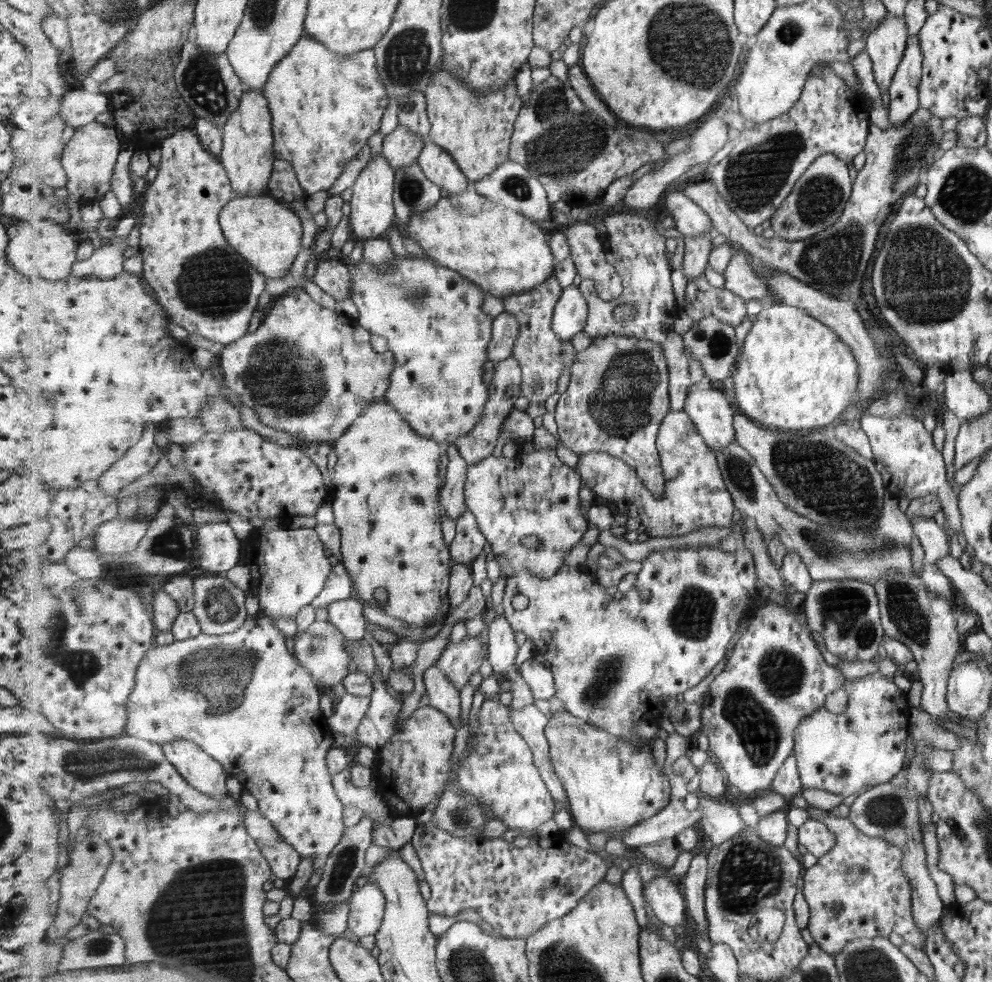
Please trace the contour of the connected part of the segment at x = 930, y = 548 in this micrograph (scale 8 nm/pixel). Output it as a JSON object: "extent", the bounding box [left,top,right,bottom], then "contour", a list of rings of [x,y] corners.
{"extent":[911,516,949,564],"contour":[[[915,516],[911,519],[912,534],[917,536],[917,540],[924,551],[924,562],[934,564],[949,554],[949,544],[947,535],[943,527],[939,527],[933,518]]]}

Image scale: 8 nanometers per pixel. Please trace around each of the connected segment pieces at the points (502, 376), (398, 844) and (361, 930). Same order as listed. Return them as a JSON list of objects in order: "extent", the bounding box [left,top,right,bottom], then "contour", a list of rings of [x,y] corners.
[{"extent":[454,356,522,465],"contour":[[[511,356],[504,362],[495,364],[494,378],[489,385],[489,399],[485,403],[485,411],[481,421],[475,425],[472,432],[466,436],[461,436],[454,444],[461,453],[461,456],[468,462],[469,465],[477,464],[485,458],[493,454],[493,450],[499,444],[499,436],[501,436],[501,429],[507,416],[511,414],[515,400],[521,396],[522,383],[522,369],[515,356]]]},{"extent":[372,817,417,851],"contour":[[[397,817],[396,825],[381,826],[374,831],[372,836],[373,845],[380,847],[387,847],[390,851],[401,851],[401,848],[406,845],[410,845],[417,831],[417,821],[414,817]]]},{"extent":[343,882,386,939],"contour":[[[367,882],[361,888],[356,888],[349,903],[348,928],[343,936],[349,936],[349,933],[359,939],[363,936],[376,936],[386,911],[386,896],[382,888],[377,883]]]}]

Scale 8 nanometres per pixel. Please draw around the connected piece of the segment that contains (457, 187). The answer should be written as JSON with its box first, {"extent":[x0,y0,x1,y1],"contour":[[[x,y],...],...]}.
{"extent":[417,141,472,194],"contour":[[[429,141],[417,160],[429,180],[435,182],[449,194],[463,193],[472,189],[469,178],[453,156],[441,146]]]}

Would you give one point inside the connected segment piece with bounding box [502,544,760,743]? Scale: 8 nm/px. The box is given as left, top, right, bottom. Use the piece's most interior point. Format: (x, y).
(614, 661)

